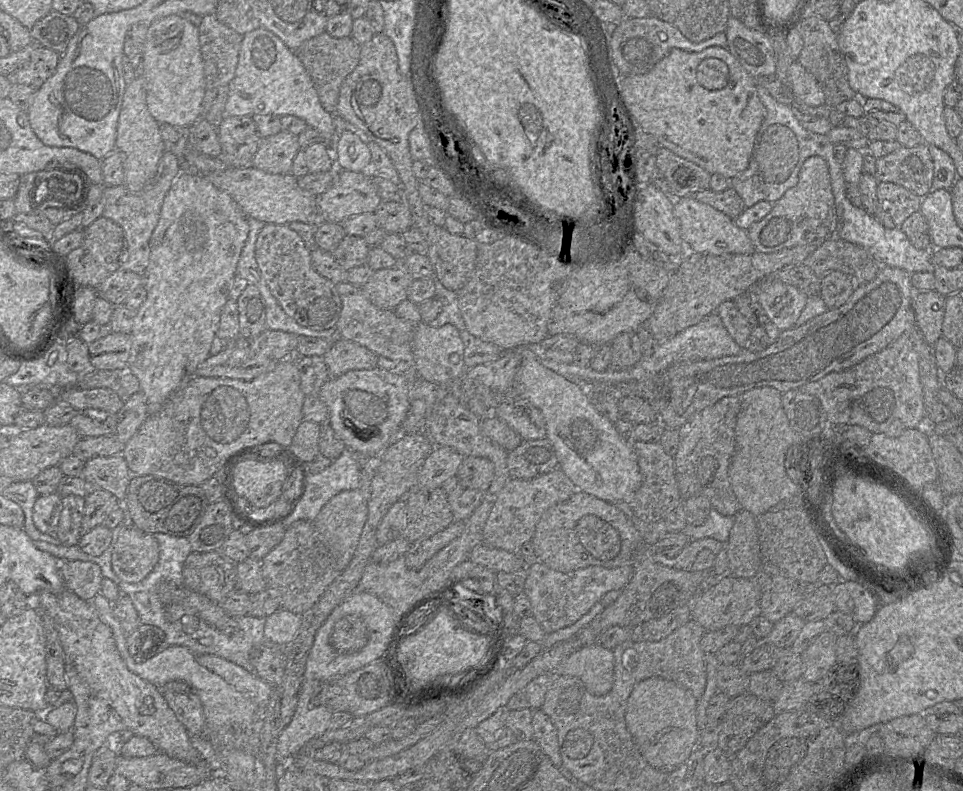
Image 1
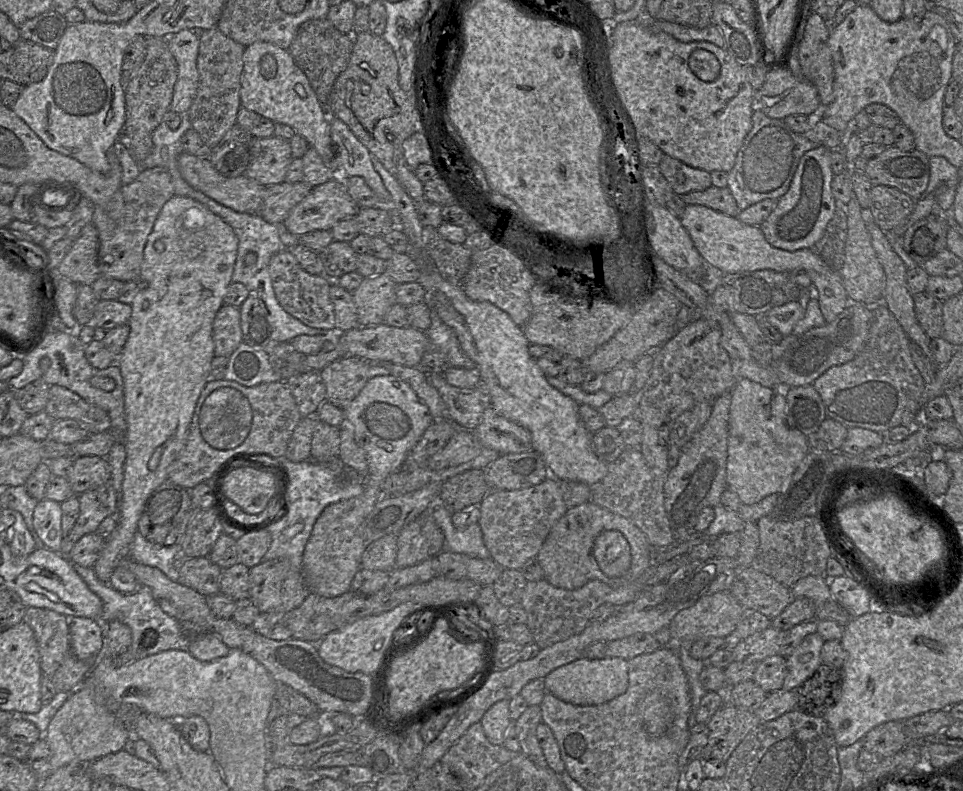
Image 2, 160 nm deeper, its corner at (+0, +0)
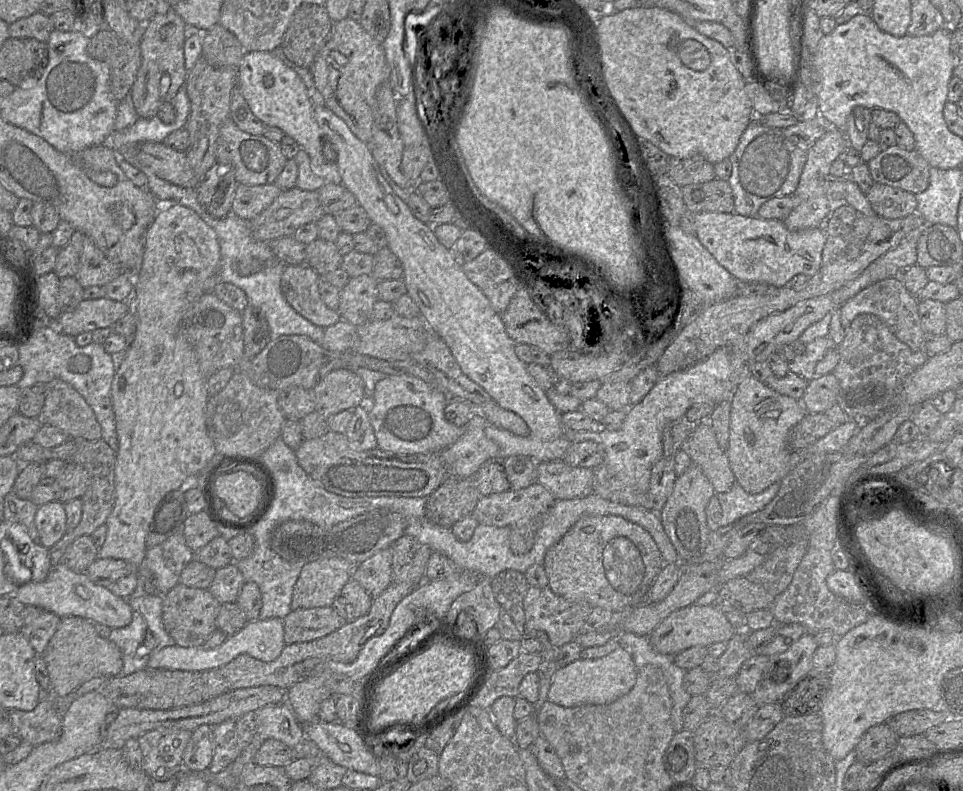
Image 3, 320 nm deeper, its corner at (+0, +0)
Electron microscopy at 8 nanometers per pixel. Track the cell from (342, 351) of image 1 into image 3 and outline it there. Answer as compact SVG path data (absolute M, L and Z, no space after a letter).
M352 369L326 374L313 388L315 412L328 419L344 410L354 410L364 397L364 382Z

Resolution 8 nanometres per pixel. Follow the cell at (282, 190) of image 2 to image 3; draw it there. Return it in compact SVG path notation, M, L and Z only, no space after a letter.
M274 183L257 186L238 184L231 212L250 221L269 207L281 192L282 190Z

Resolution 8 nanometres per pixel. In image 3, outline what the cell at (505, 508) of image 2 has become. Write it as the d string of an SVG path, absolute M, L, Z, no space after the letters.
M536 482L520 490L482 496L471 514L479 524L509 527L511 529L510 549L514 554L521 555L532 548L536 532L555 500L554 496L544 486Z

